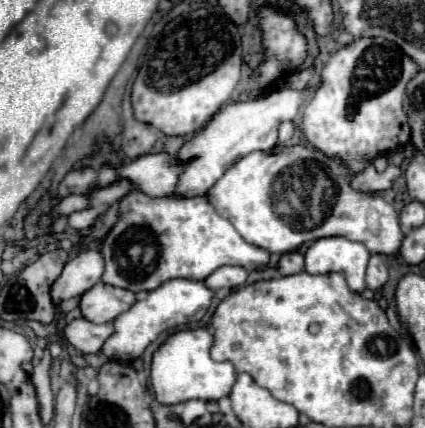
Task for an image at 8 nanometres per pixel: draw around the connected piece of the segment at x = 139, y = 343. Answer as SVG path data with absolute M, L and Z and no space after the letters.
M176 278L176 280L168 280L164 282L160 288L152 290L146 294L146 298L138 300L128 312L120 314L114 320L114 336L110 336L106 340L106 344L102 346L102 354L106 354L110 360L116 362L132 362L136 358L140 358L144 354L144 350L166 330L176 328L180 324L192 324L192 322L200 322L204 318L204 314L208 312L210 304L214 298L214 290L206 286L206 282L200 280L184 280L184 278Z

